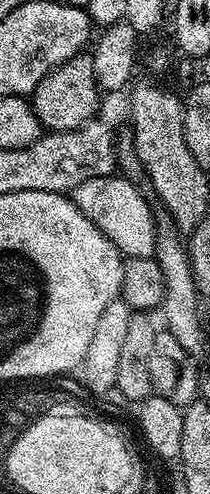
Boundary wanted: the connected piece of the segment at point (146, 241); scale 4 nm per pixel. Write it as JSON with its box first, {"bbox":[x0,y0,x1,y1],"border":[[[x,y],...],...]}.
{"bbox":[70,174,158,257],"border":[[[113,174],[99,176],[82,182],[72,189],[70,199],[76,203],[78,210],[114,242],[114,246],[125,257],[152,256],[156,251],[156,233],[158,231],[157,217],[152,217],[152,208],[148,200],[123,175]]]}

